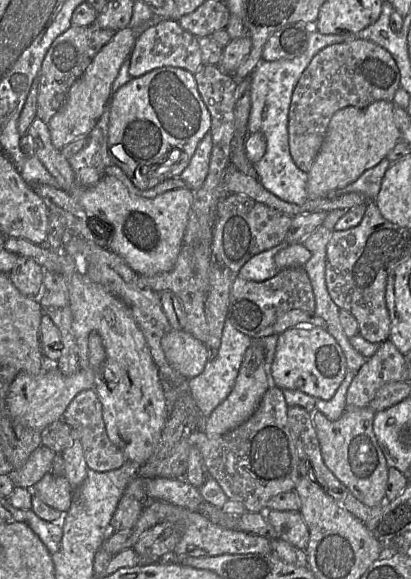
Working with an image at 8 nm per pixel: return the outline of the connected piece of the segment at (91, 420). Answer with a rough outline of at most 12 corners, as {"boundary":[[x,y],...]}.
{"boundary":[[94,389],[77,394],[63,420],[88,468],[118,469],[125,455],[110,441]]}

